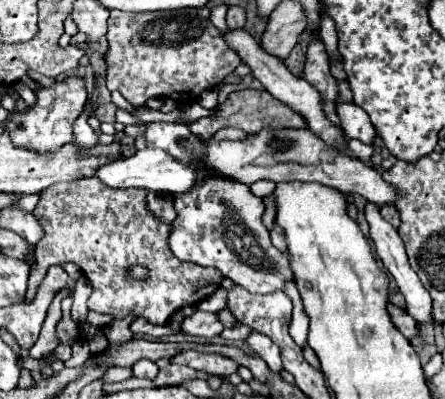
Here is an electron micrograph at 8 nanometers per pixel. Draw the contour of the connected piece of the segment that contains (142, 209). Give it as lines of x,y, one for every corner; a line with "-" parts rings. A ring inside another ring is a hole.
80,178
68,184
58,184
52,186
50,190
44,190
40,194
40,202
34,208
34,216
40,222
44,230
44,238
36,244
36,264
30,270
30,280
28,280
28,294
26,302
34,298
36,288
40,286
42,278
46,276
48,268
60,262
74,262
80,266
82,274
92,282
92,294
88,298
88,308
100,314
114,314
116,318
124,318
128,314
136,314
146,318
152,324
164,326
164,322
182,306
196,306
210,294
214,294
220,284
222,284
222,272
216,268
204,268
198,264
182,262
174,258
170,246
168,246
168,236
172,230
172,224
160,222
146,204
146,194
148,190
142,188
110,188
98,178
-
126,266
146,266
150,270
150,282
126,282
122,278
122,270

